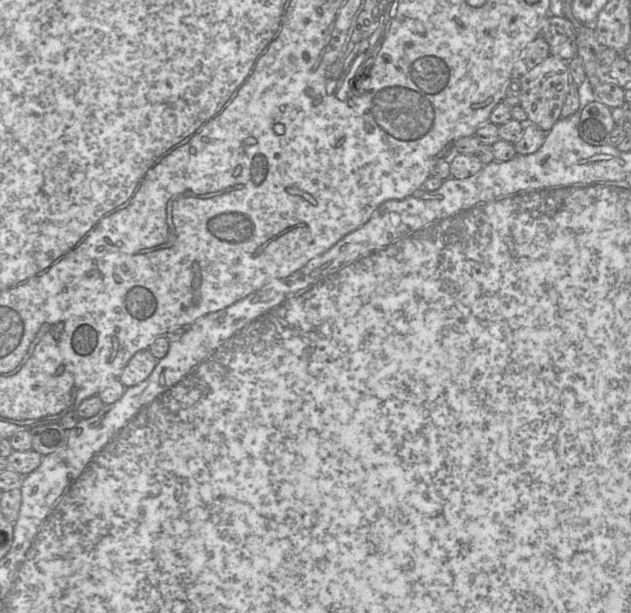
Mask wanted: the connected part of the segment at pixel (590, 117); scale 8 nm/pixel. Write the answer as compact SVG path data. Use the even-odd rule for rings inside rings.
M594 100L581 109L578 132L586 143L592 146L607 145L614 126L611 109L602 102Z

